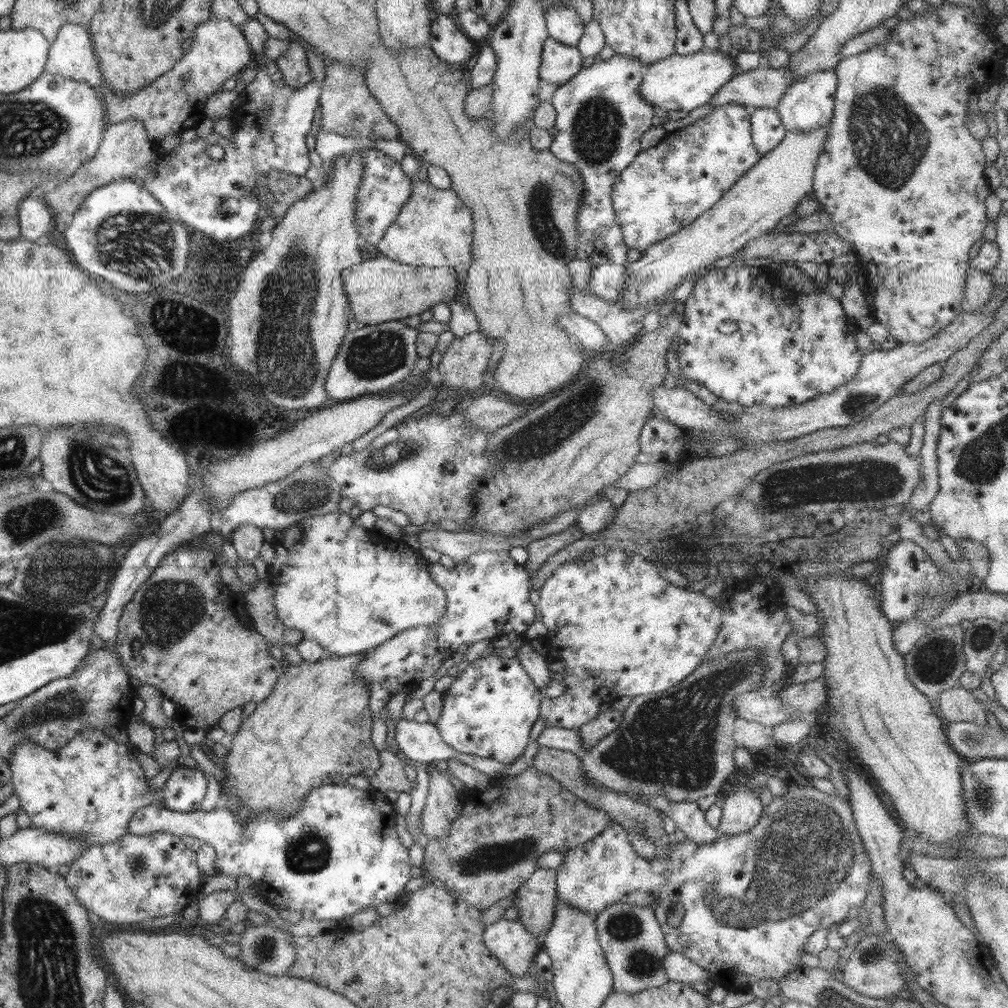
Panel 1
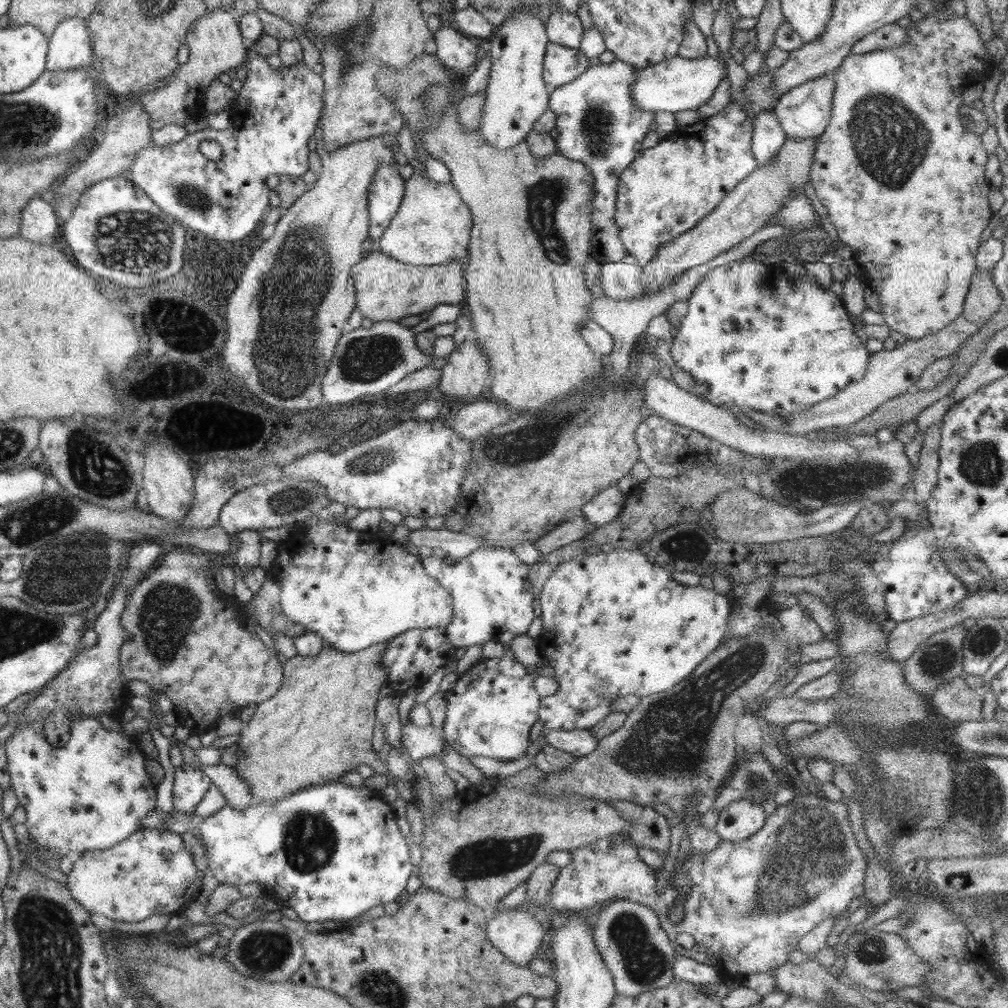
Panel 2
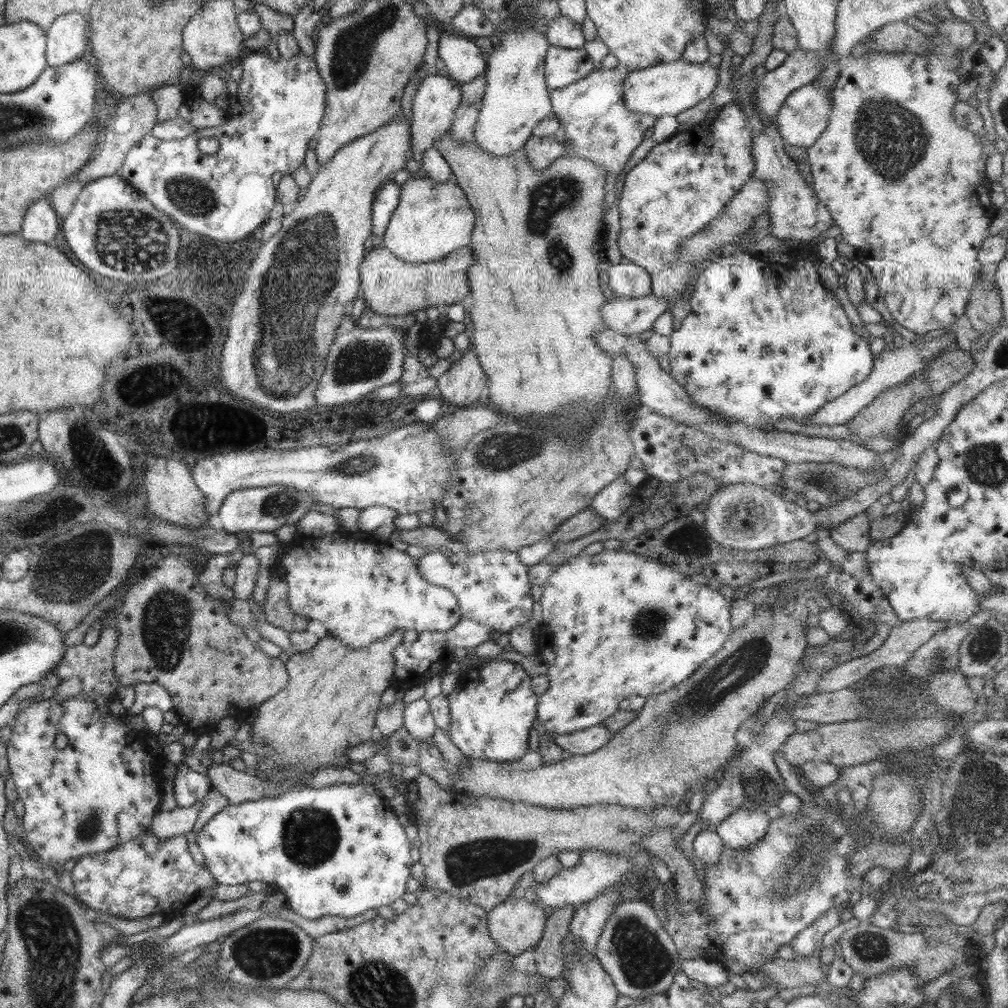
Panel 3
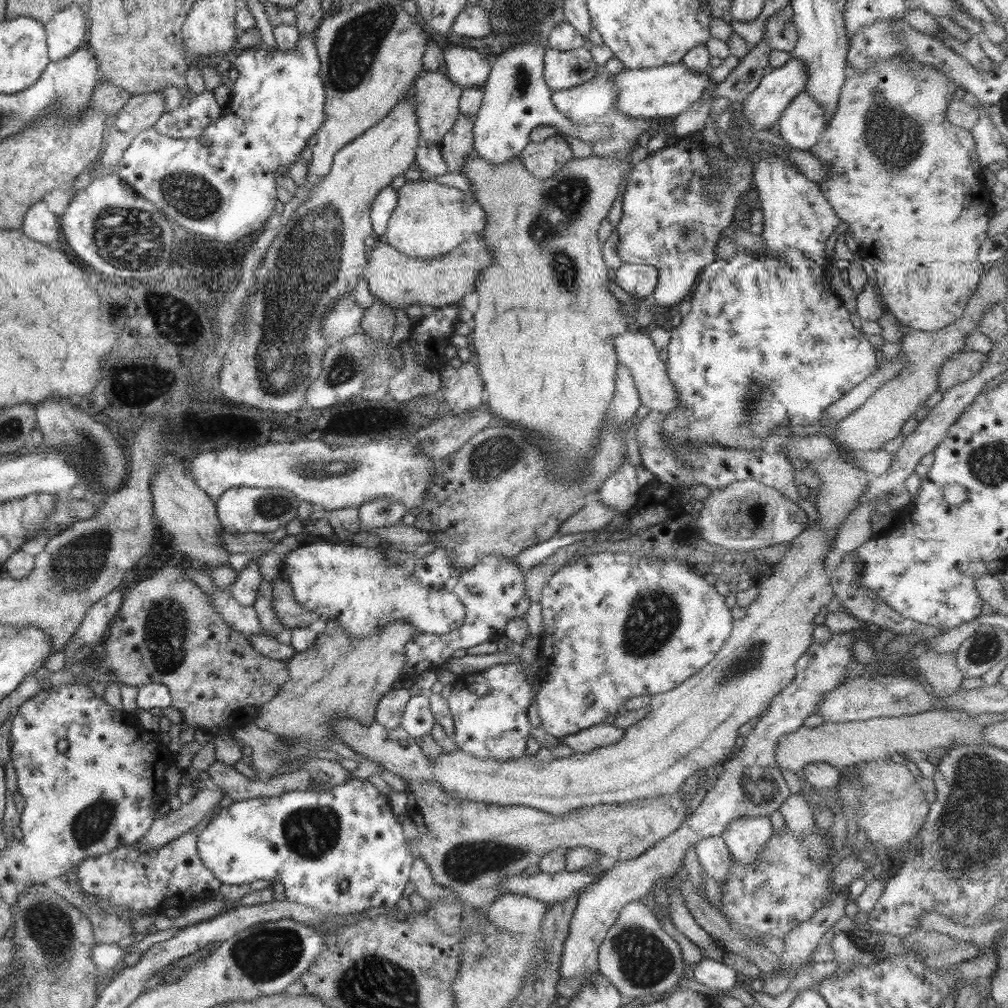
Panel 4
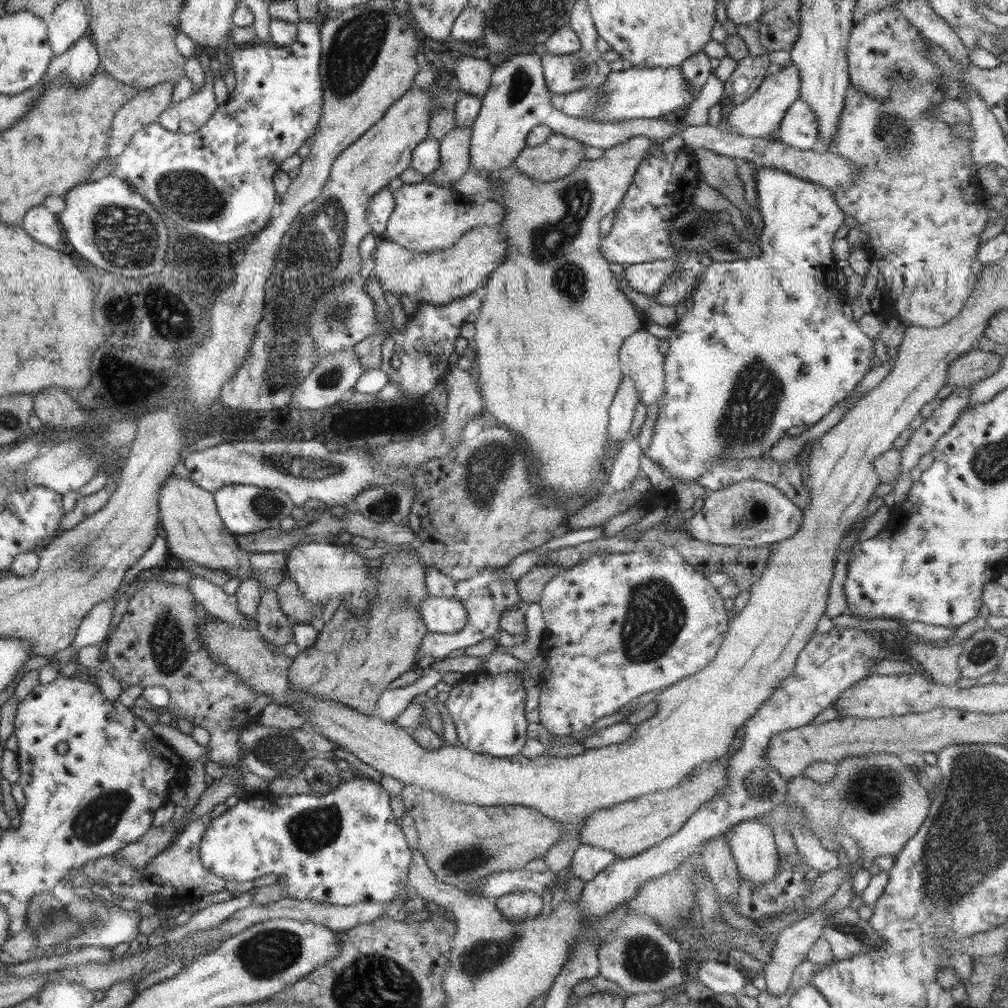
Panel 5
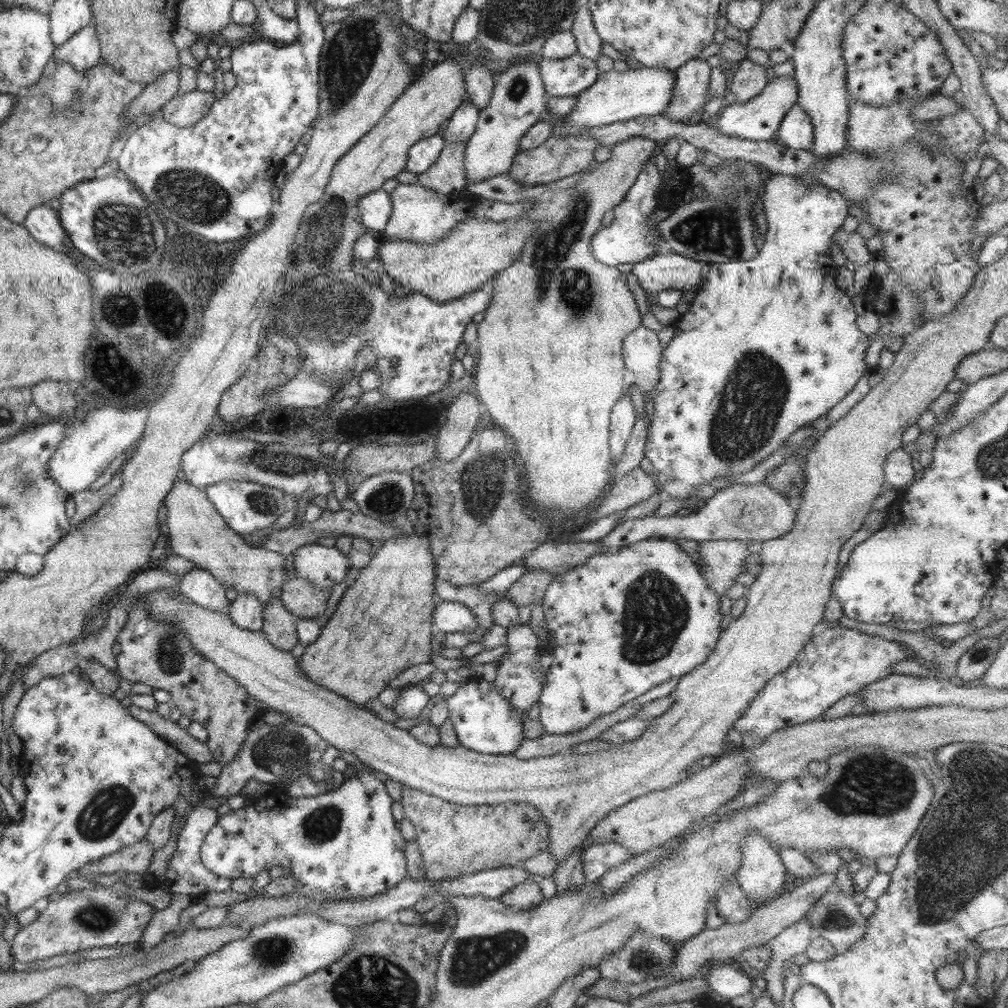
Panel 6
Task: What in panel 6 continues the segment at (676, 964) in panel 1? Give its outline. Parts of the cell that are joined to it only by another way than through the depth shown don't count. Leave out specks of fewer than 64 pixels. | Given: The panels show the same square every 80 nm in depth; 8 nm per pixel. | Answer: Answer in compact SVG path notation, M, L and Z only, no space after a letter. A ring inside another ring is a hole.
M730 963L713 964L706 975L706 981L710 985L711 995L736 998L751 994L754 980L751 976L734 969Z

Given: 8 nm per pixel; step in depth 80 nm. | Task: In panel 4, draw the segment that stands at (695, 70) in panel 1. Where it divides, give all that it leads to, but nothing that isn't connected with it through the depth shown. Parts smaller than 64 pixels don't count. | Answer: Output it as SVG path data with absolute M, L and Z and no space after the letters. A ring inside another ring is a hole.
M681 62L645 69L624 69L611 78L617 92L618 110L634 118L652 119L655 122L677 117L688 110L701 99L712 81L708 73L689 71Z

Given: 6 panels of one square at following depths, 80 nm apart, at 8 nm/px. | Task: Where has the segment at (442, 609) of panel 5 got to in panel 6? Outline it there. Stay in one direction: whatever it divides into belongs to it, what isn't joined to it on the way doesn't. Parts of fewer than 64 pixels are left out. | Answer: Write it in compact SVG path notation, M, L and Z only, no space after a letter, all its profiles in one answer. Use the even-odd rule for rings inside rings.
M440 601L435 604L432 613L432 622L435 631L466 632L477 627L476 617L464 604L452 601Z

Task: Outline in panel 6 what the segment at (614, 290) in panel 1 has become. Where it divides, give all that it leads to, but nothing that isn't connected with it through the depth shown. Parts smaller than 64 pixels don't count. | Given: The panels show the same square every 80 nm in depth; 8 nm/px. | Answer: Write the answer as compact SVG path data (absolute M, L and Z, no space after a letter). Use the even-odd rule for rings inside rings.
M664 250L636 263L631 272L647 294L656 296L666 289L698 289L708 266L708 263Z

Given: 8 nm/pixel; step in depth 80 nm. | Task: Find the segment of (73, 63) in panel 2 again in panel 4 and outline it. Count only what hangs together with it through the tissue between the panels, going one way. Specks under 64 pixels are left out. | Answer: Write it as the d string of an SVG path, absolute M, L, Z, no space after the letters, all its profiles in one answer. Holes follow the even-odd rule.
M70 4L45 25L48 56L52 62L70 56L86 43L88 14L81 7L80 4Z

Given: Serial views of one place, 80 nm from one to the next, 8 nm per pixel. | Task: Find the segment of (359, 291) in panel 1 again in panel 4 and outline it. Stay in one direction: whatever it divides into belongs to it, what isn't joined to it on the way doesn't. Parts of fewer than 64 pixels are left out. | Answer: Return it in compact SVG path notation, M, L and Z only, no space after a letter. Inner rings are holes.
M478 233L443 256L430 259L410 258L388 243L377 243L370 251L368 267L363 273L371 294L394 310L397 307L406 310L411 304L440 308L459 303L474 291L476 277L491 262L491 252Z

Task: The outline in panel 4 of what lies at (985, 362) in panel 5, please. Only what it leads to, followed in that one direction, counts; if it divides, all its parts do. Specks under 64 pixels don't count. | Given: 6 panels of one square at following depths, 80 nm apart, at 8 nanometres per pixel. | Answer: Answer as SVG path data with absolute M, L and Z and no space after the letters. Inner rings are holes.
M960 350L952 354L940 368L938 391L946 393L952 386L970 380L982 370L986 361L988 361L988 356L978 351Z

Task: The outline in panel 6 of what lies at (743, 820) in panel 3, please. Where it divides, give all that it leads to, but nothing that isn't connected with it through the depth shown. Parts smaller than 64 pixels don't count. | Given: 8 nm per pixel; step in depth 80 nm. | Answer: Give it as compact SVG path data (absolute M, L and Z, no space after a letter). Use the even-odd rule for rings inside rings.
M758 833L742 841L742 866L736 878L749 900L766 905L784 888L787 871L780 856Z

